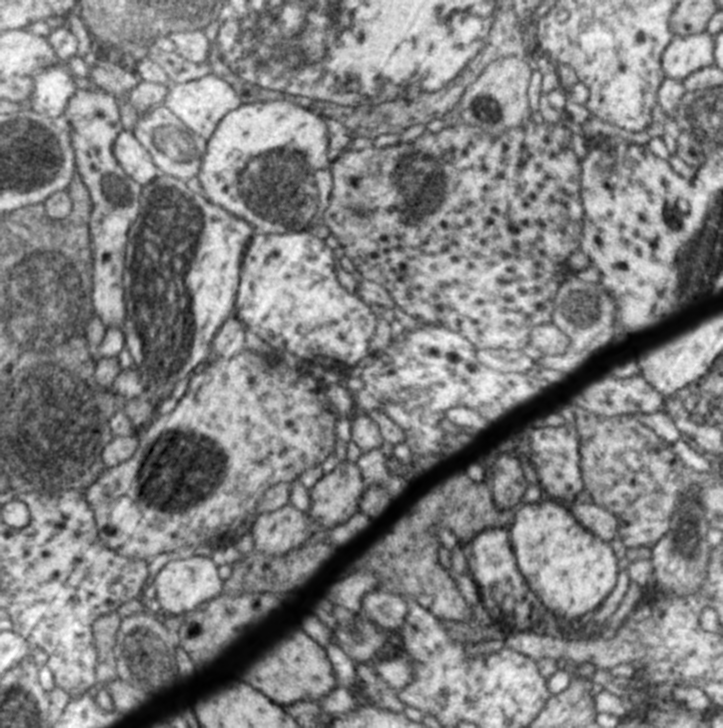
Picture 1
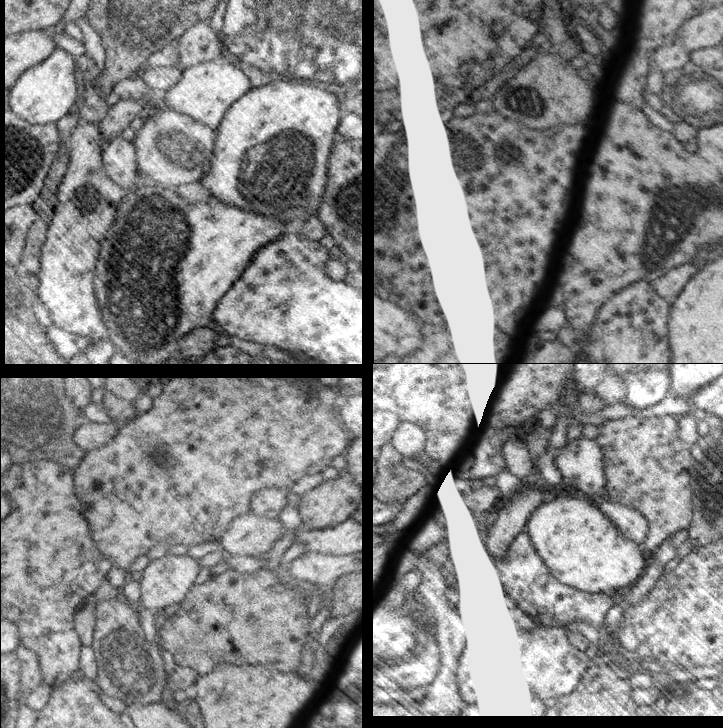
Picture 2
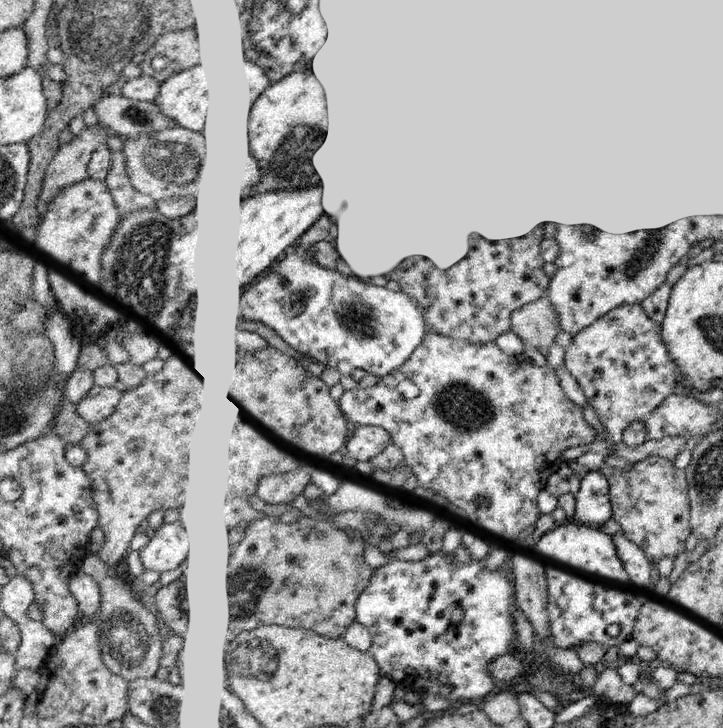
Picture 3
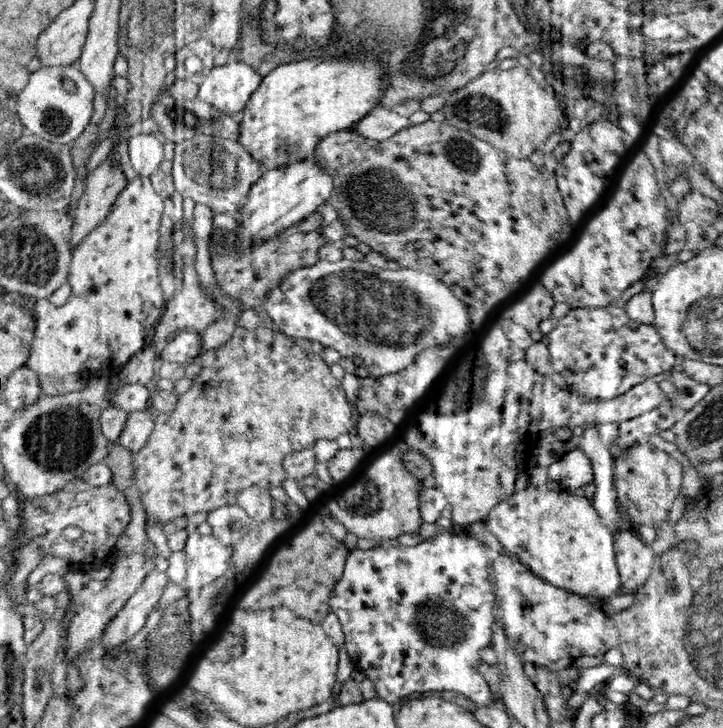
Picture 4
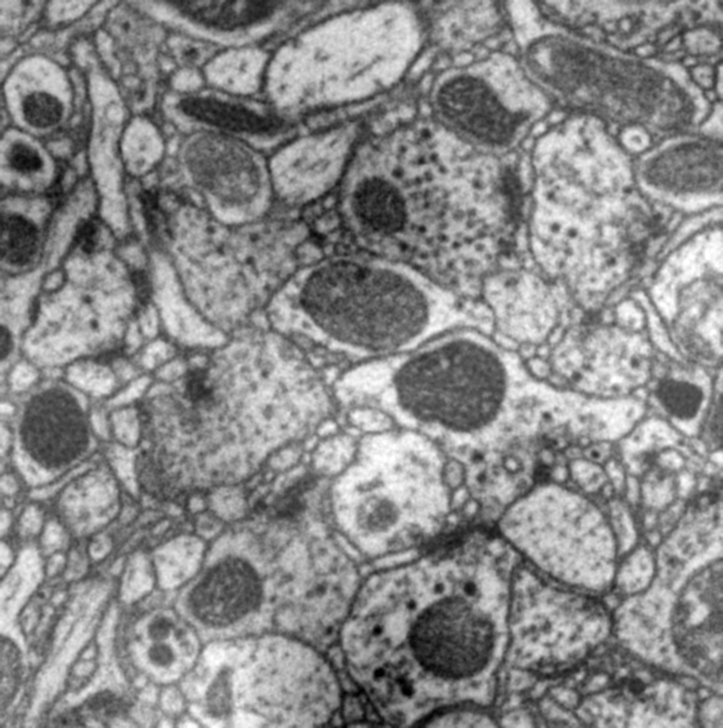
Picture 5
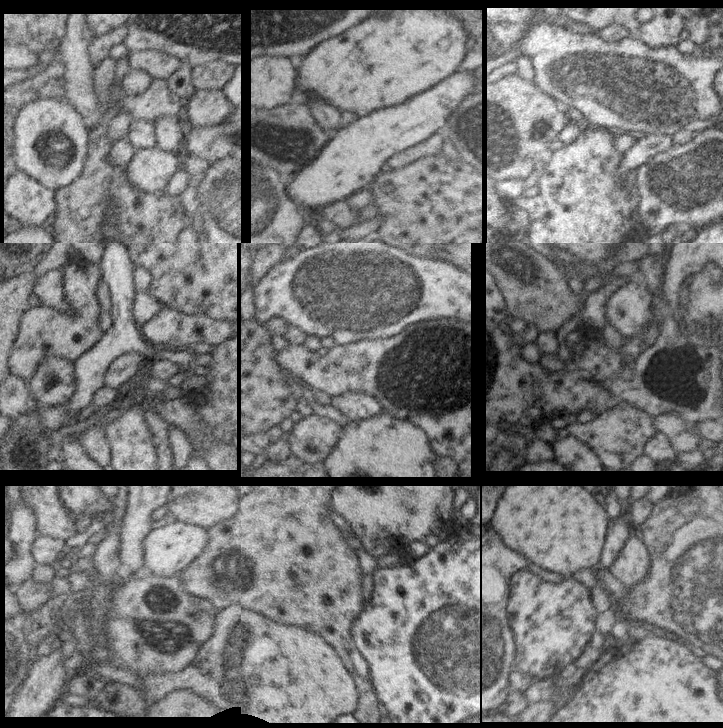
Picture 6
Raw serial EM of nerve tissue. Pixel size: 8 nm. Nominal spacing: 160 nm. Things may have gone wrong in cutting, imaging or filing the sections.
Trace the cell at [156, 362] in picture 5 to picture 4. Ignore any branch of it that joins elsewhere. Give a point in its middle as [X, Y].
[188, 345]

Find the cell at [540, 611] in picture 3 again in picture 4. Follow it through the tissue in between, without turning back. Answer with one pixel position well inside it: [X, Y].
[521, 699]

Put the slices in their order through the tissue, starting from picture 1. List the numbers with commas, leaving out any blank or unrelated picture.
1, 2, 3, 4, 5, 6

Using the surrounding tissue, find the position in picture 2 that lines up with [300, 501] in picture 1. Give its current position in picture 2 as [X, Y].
[284, 512]

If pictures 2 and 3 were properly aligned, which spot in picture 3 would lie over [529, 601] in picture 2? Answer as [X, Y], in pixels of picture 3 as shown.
[546, 608]

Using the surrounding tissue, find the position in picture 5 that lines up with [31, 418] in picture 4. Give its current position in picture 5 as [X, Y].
[16, 401]

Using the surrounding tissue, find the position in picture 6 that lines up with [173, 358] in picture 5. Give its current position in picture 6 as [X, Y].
[155, 360]

